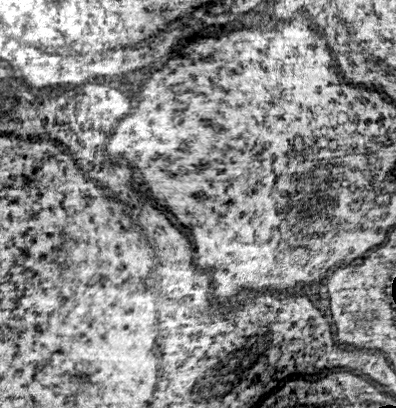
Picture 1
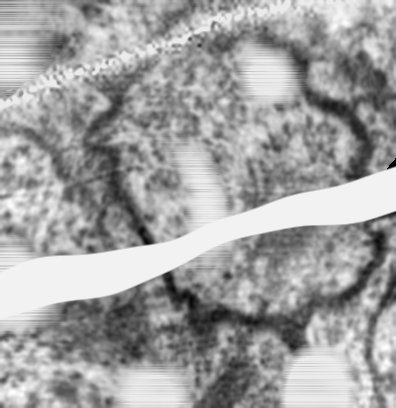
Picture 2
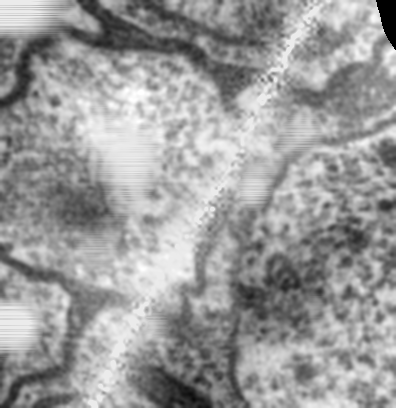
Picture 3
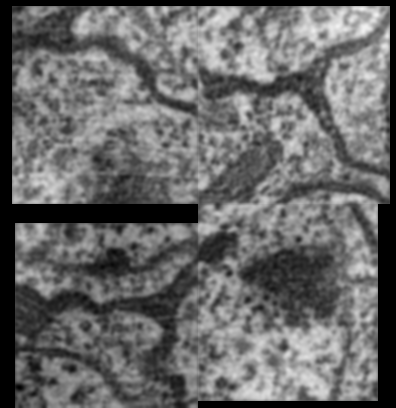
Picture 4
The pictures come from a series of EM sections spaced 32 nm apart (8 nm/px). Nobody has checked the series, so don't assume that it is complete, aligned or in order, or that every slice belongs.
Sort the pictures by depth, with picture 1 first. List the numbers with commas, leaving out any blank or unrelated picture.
1, 3, 2, 4

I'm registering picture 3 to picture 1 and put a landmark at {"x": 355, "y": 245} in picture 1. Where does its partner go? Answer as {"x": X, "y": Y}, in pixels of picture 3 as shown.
{"x": 34, "y": 258}

